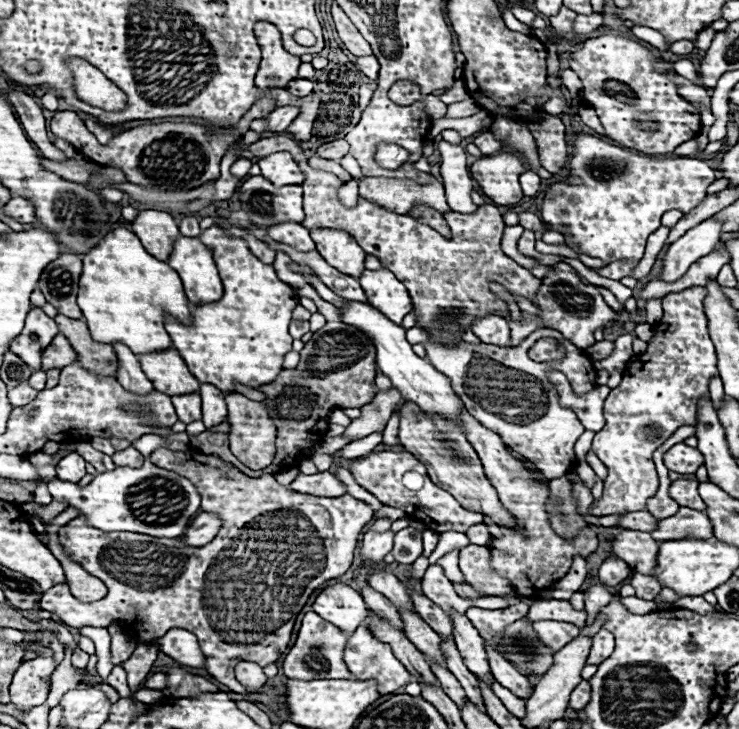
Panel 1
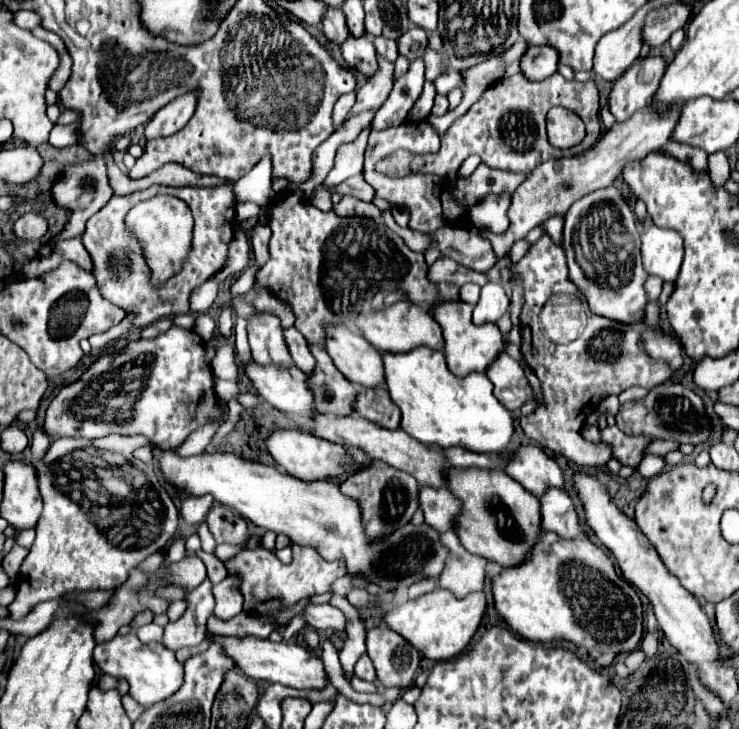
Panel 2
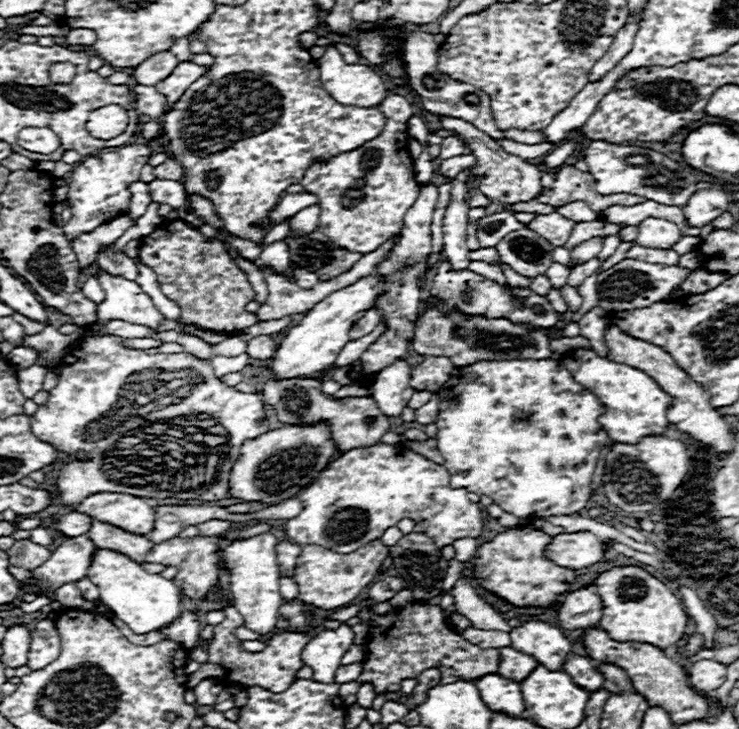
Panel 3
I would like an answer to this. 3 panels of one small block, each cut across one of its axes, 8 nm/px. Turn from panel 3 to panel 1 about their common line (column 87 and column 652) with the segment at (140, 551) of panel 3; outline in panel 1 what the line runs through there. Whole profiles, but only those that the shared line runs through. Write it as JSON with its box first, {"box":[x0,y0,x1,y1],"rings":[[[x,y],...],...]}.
{"box":[652,508,712,542],"rings":[[[680,508],[674,516],[658,522],[658,530],[652,532],[658,542],[668,538],[710,538],[712,522],[704,512],[692,508]]]}

